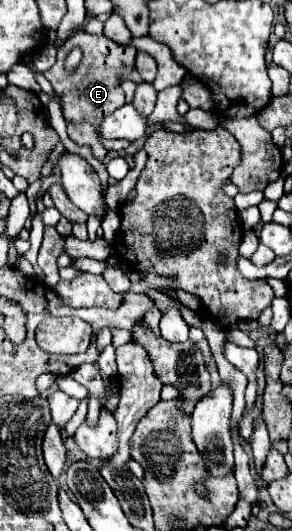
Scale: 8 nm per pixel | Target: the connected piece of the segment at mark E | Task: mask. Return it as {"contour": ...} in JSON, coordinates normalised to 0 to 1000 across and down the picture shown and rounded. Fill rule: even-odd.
{"contour":[[[271,58],[243,73],[229,73],[195,92],[195,119],[154,134],[161,153],[182,160],[195,183],[216,198],[216,217],[236,228],[305,228],[332,239],[353,220],[401,209],[414,198],[428,198],[428,179],[414,168],[414,149],[442,145],[442,137],[462,126],[462,92],[455,89],[414,89],[366,73],[360,66],[305,66],[291,58]],[[250,89],[271,89],[284,96],[277,119],[257,126],[250,137],[223,134],[223,111]]]}

